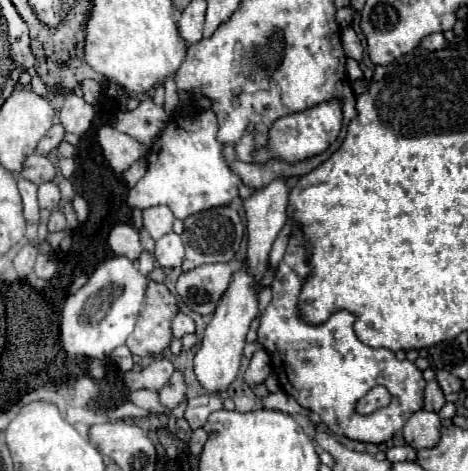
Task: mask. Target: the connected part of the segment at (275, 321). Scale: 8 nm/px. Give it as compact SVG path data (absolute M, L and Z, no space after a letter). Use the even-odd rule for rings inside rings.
M293 228L287 252L271 284L273 300L261 312L257 342L261 342L271 356L271 368L279 378L281 390L293 396L303 408L317 414L317 418L327 424L331 432L359 442L383 444L391 440L395 430L403 428L411 414L421 410L425 390L423 374L413 362L397 360L391 350L363 344L353 332L355 316L346 310L334 313L321 326L311 326L301 320L297 298L303 280L311 272L309 252L311 248L301 236L299 228ZM373 386L385 386L391 392L391 404L371 414L359 414L355 404Z

